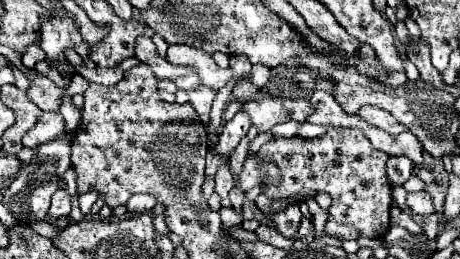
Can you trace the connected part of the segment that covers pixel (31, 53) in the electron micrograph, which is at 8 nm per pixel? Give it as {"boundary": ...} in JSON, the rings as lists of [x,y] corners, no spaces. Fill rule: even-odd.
{"boundary":[[[30,45],[24,53],[22,53],[22,65],[24,67],[28,67],[28,69],[32,69],[38,61],[42,61],[44,59],[44,55],[42,55],[42,49],[38,47],[38,45]]]}

